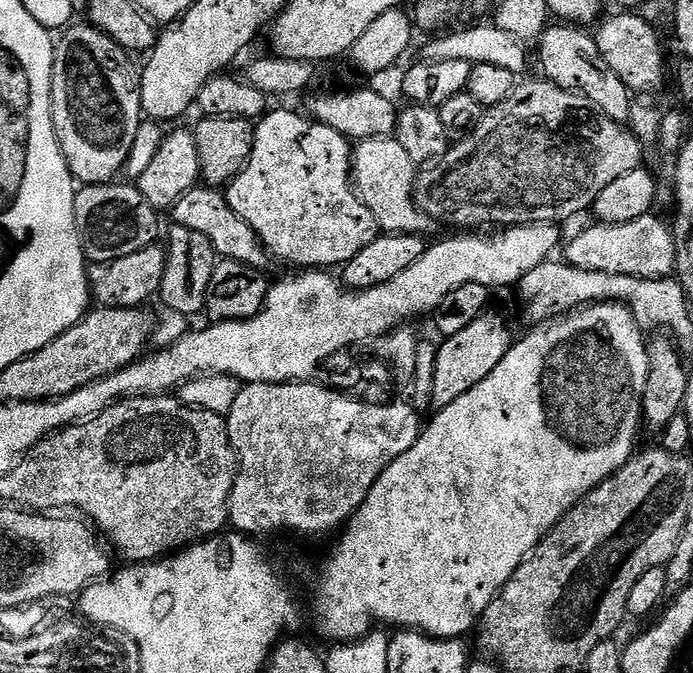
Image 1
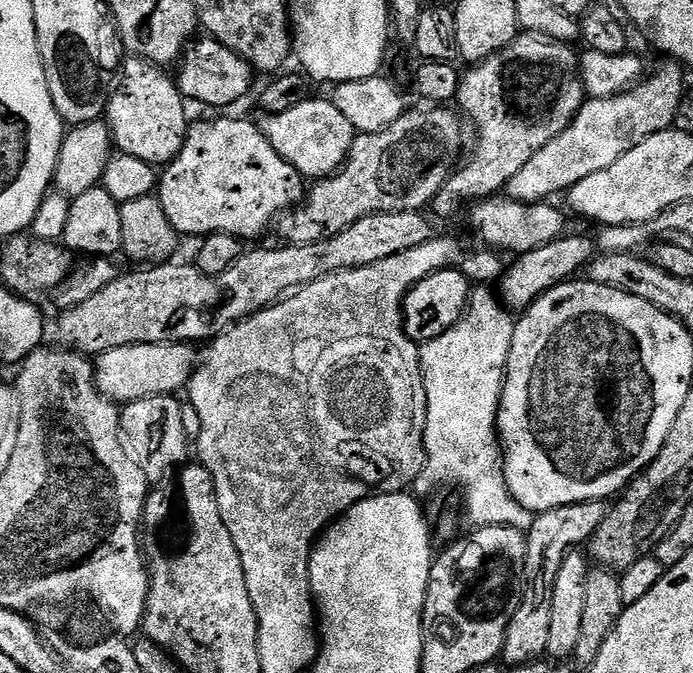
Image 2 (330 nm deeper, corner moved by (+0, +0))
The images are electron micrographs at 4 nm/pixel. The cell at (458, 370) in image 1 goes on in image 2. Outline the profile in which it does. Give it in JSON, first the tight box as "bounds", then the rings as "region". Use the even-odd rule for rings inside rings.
{"bounds":[498,234,594,310],"region":[[[564,234],[559,239],[542,244],[540,247],[513,259],[498,281],[498,295],[509,309],[527,310],[544,292],[565,283],[577,275],[593,259],[594,244],[584,236]],[[593,248],[593,252],[592,252]],[[500,287],[500,288],[499,288]]]}

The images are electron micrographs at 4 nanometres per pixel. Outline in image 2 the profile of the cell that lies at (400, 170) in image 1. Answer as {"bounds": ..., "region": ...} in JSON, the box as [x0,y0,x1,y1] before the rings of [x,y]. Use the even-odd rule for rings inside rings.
{"bounds":[258,98,358,182],"region":[[[309,98],[294,106],[294,110],[286,110],[286,114],[265,115],[263,119],[258,127],[270,146],[274,146],[274,150],[278,150],[278,154],[282,154],[282,158],[286,158],[286,162],[290,162],[301,177],[308,179],[309,176],[312,182],[339,173],[358,135],[346,114],[342,114],[342,110],[338,110],[338,106],[328,98]]]}

